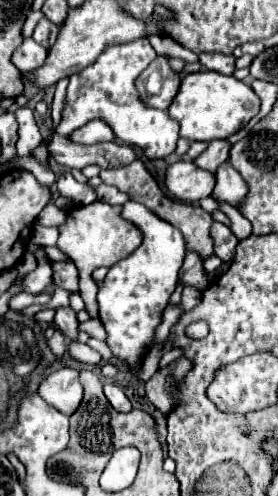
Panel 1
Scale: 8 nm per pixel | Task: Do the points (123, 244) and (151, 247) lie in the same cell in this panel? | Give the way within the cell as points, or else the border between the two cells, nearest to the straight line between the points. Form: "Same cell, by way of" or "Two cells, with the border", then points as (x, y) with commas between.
Two cells, with the border (109, 269), (120, 260), (133, 254), (134, 250), (137, 250), (143, 242), (143, 234), (140, 228), (122, 216), (123, 205)

